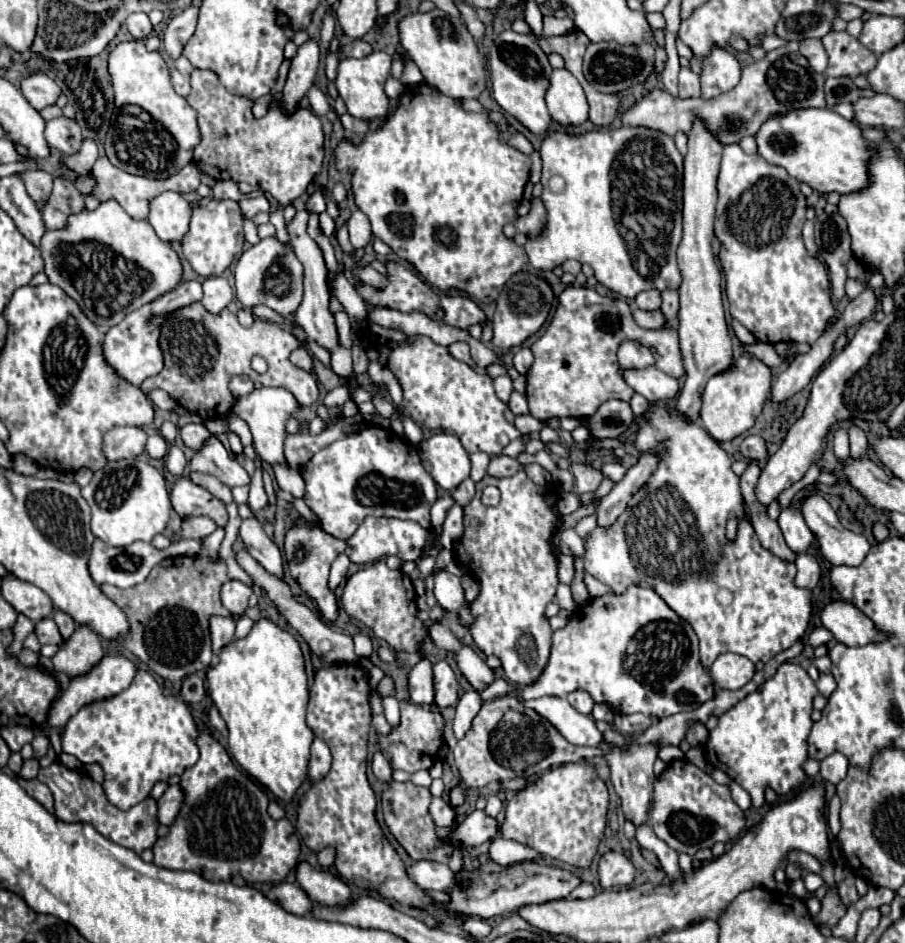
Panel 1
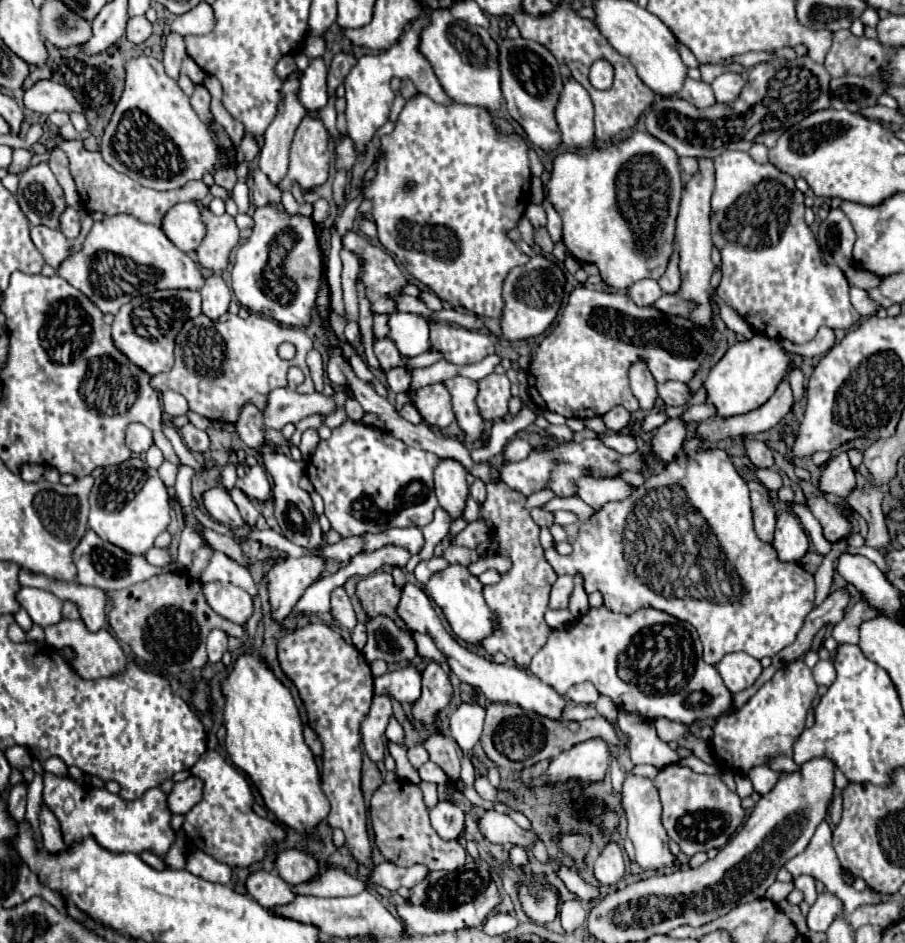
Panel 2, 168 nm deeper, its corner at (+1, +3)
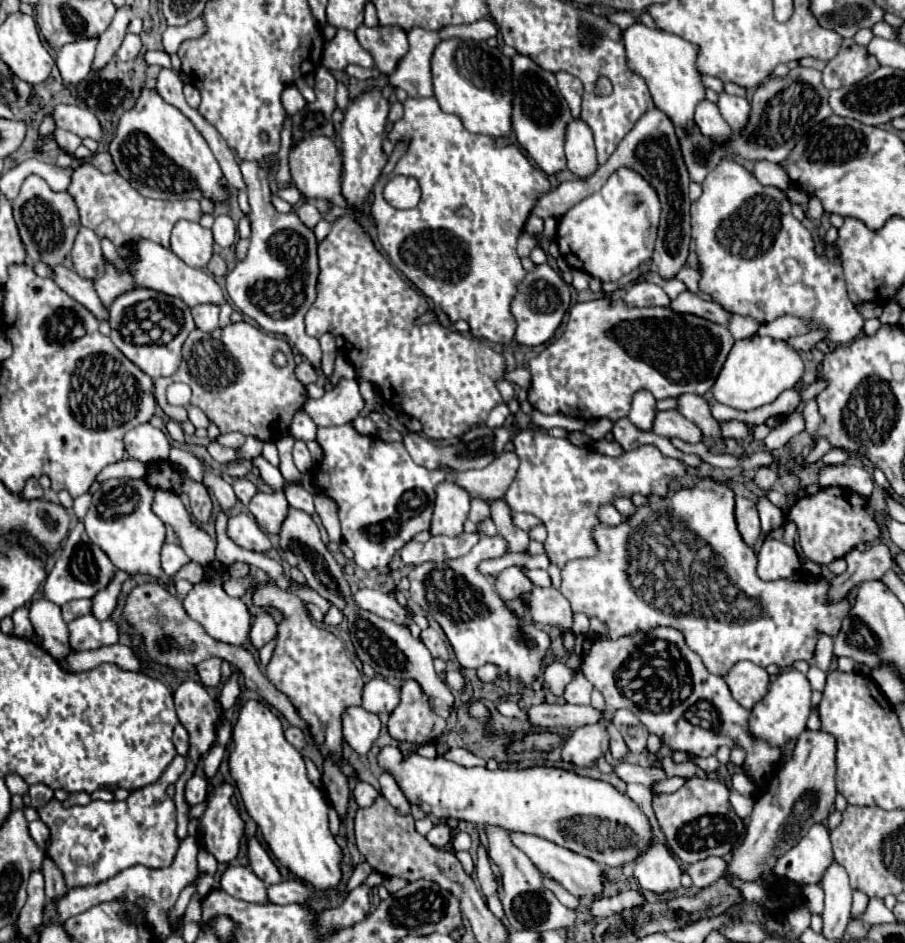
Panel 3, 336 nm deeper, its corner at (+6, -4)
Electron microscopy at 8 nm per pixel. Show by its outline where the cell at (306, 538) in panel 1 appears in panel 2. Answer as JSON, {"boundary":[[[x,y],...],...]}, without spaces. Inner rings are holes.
{"boundary":[[[300,556],[300,558],[288,558],[286,562],[276,564],[264,574],[264,580],[268,582],[272,618],[276,622],[282,622],[290,614],[298,598],[310,584],[318,580],[322,570],[324,570],[324,558]]]}

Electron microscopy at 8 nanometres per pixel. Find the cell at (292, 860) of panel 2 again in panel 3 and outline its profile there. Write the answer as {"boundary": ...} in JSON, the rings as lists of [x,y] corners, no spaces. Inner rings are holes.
{"boundary":[[[249,839],[247,857],[249,857],[249,867],[265,885],[275,885],[283,881],[277,865],[271,861],[267,849],[263,849],[263,845],[257,839]]]}

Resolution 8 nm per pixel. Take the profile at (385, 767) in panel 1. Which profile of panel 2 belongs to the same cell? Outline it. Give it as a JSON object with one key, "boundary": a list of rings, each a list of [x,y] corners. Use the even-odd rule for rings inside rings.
{"boundary":[[[376,696],[372,700],[368,716],[360,724],[362,744],[366,754],[378,762],[384,758],[384,730],[392,716],[392,702],[386,696]]]}

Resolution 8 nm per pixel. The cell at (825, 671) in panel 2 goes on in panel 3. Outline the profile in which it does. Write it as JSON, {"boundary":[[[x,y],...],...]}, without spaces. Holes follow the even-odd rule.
{"boundary":[[[811,667],[809,671],[807,671],[807,679],[809,679],[809,683],[811,683],[811,687],[815,689],[815,691],[823,691],[825,689],[825,673],[819,669],[819,667]]]}

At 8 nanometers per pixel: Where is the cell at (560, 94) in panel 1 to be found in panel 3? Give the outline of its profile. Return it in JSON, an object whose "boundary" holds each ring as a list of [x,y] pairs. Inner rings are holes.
{"boundary":[[[571,119],[565,129],[565,155],[567,167],[577,177],[589,177],[597,169],[593,133],[583,119]]]}

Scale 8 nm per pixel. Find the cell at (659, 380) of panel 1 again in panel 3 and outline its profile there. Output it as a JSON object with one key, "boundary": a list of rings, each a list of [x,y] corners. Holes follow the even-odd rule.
{"boundary":[[[691,393],[679,395],[677,397],[677,411],[703,431],[705,445],[713,447],[719,441],[719,423],[711,417],[709,403],[703,397],[691,395]]]}

